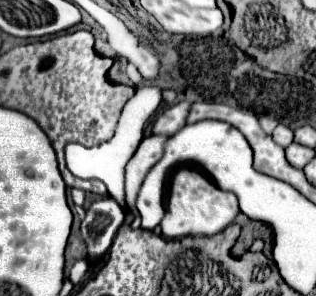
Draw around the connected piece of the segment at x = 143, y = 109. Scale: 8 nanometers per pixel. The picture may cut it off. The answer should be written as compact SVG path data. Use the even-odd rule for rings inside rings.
M142 85L142 87L136 87L136 93L132 99L128 99L128 103L124 105L122 109L122 115L120 115L120 121L118 121L118 127L116 127L116 133L110 141L98 145L98 147L82 147L82 145L66 145L66 163L68 163L68 169L76 175L76 177L82 177L82 179L100 179L106 183L108 187L108 197L116 199L116 203L120 205L120 209L126 213L126 193L124 193L124 167L126 163L130 161L130 157L136 153L140 141L144 139L144 127L148 123L148 119L156 113L158 105L162 103L162 97L160 97L160 89L154 87L154 85Z

